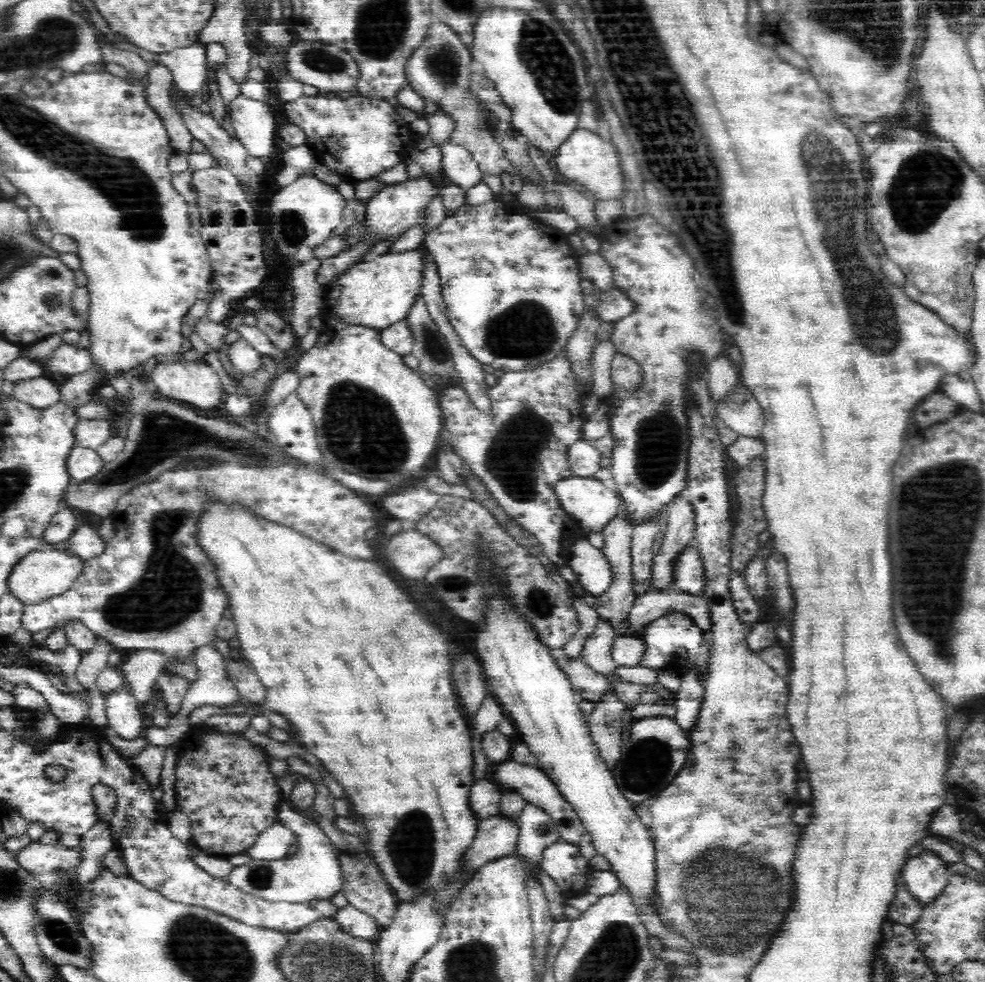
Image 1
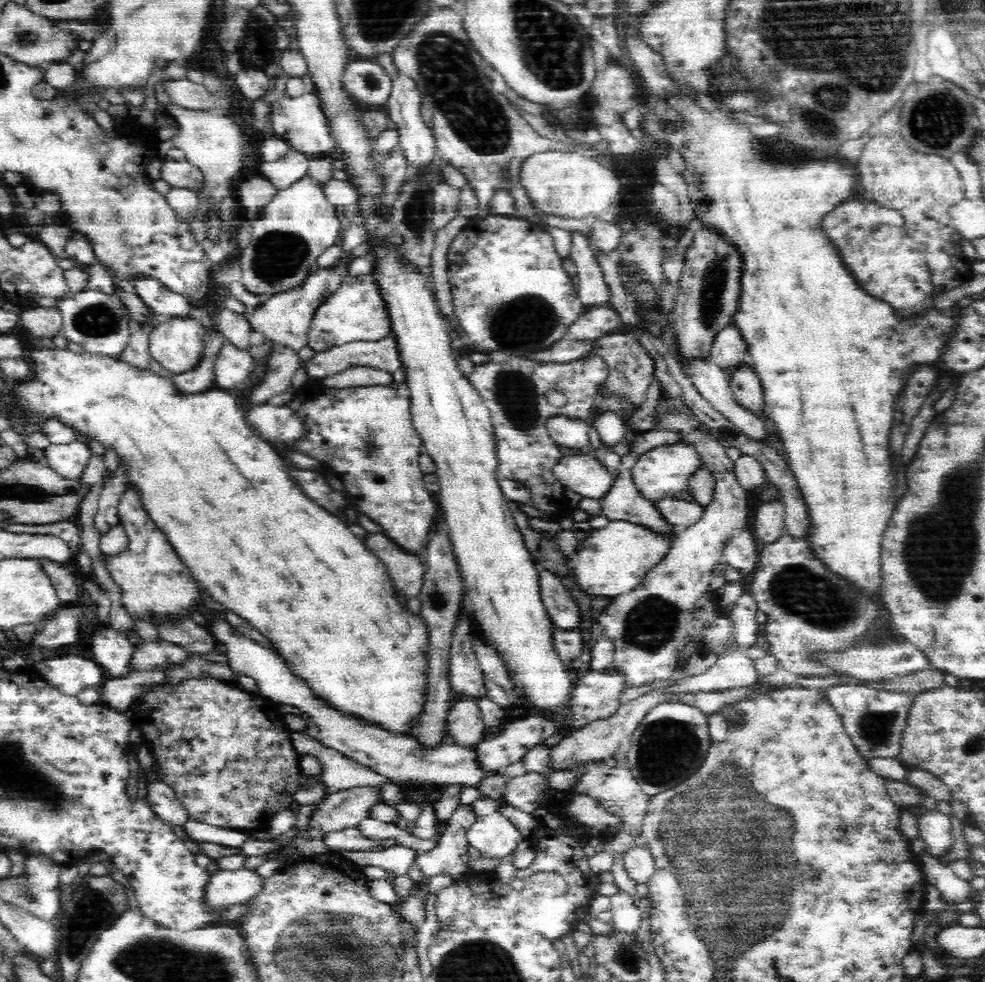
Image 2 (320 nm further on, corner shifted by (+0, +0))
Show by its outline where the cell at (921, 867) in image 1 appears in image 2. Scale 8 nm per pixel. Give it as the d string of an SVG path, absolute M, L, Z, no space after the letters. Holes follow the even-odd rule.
M920 808L916 812L920 838L925 842L925 850L940 860L942 855L948 855L954 842L952 834L953 818L940 811Z

